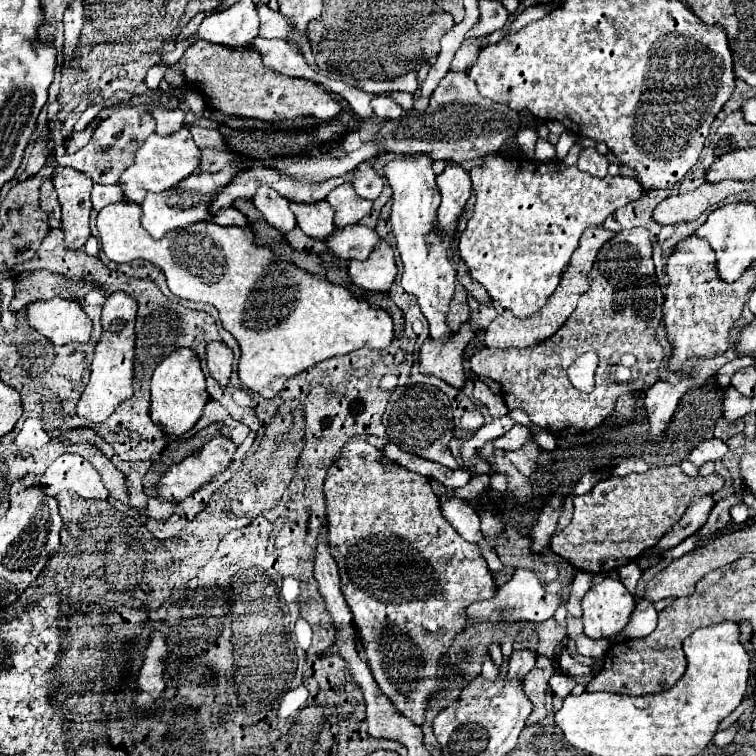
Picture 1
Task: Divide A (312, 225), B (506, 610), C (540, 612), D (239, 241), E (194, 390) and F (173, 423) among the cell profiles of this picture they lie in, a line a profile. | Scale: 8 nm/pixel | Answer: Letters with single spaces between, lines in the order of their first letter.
A
B C
D
E F

